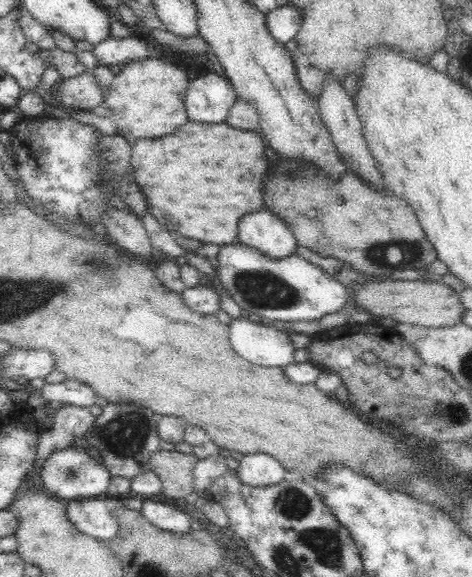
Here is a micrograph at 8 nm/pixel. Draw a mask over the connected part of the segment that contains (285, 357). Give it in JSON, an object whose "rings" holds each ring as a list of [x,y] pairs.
{"rings":[[[252,317],[231,319],[228,325],[231,347],[248,362],[263,367],[284,367],[295,362],[297,349],[290,333]]]}

